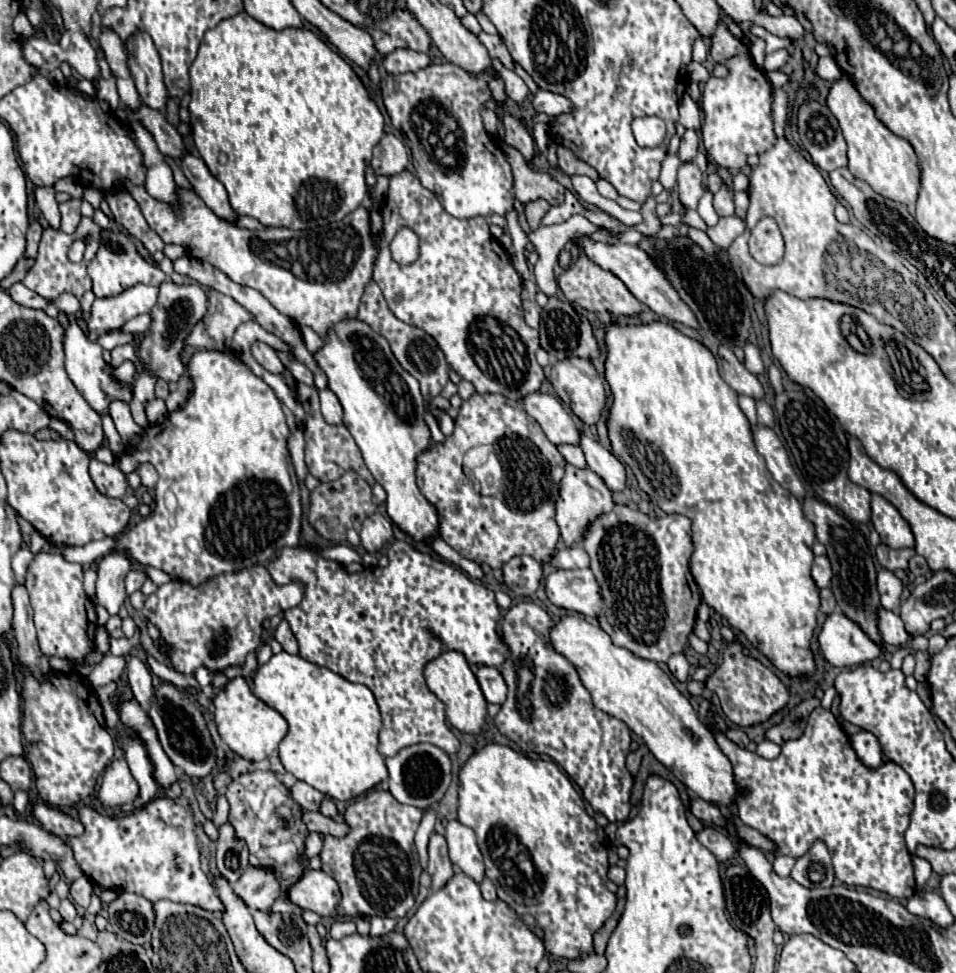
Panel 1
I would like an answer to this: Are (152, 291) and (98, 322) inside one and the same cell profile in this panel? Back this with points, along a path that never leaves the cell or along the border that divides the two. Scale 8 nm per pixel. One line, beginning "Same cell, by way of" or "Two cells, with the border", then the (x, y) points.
Same cell, by way of (120, 308), (101, 326)

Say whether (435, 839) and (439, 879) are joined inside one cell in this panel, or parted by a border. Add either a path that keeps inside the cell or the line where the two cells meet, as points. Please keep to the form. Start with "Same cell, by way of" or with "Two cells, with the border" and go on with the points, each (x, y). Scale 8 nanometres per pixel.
Same cell, by way of (437, 862), (439, 877)

